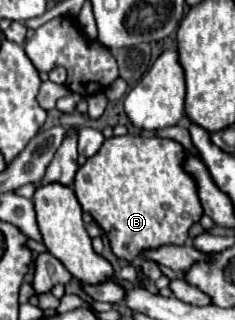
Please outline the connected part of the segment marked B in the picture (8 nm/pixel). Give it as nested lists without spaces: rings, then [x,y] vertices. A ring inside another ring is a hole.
[[[124,135],[106,139],[102,149],[78,169],[74,193],[82,209],[88,211],[108,235],[114,255],[127,262],[132,262],[148,249],[158,249],[162,245],[184,245],[188,229],[204,215],[200,199],[196,197],[196,181],[184,173],[184,147],[158,135]]]

